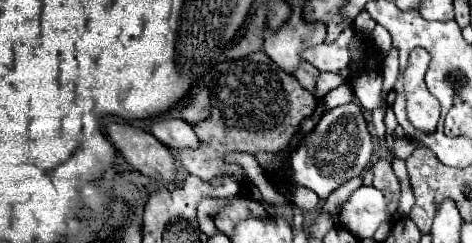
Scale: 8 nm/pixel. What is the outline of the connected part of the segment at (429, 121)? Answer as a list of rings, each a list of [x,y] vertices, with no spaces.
[[[415,48],[409,55],[409,65],[403,71],[403,87],[407,101],[407,119],[419,131],[435,133],[439,121],[439,103],[425,87],[425,71],[429,67],[429,53]]]

